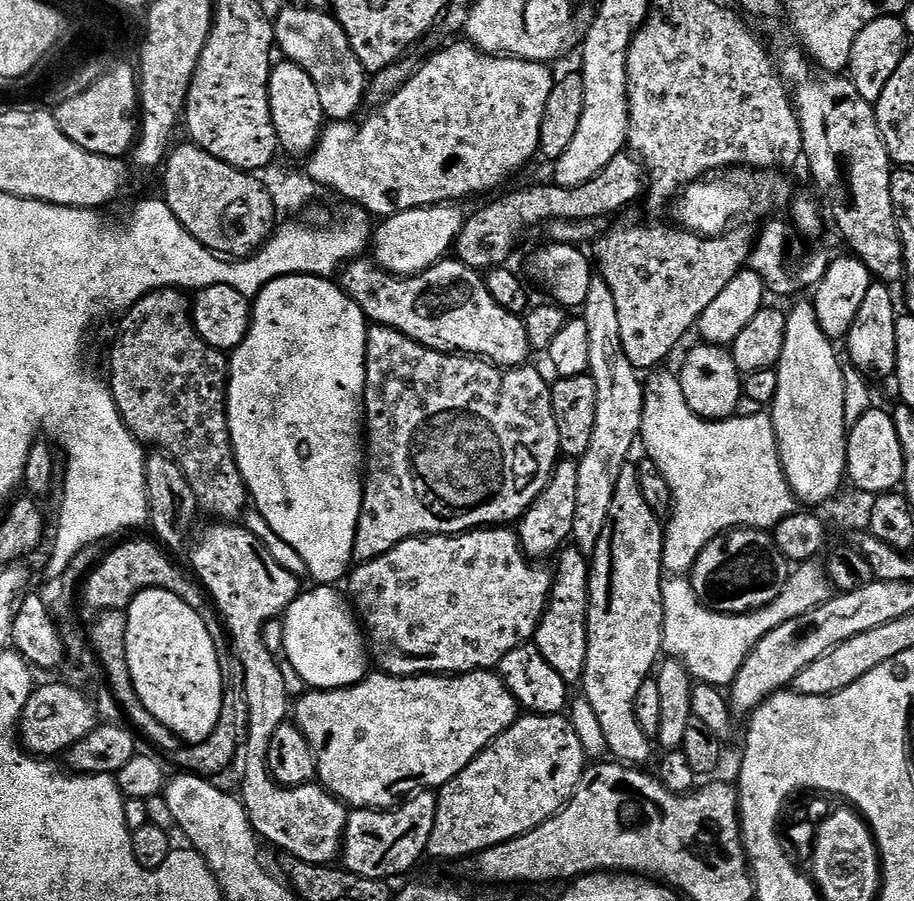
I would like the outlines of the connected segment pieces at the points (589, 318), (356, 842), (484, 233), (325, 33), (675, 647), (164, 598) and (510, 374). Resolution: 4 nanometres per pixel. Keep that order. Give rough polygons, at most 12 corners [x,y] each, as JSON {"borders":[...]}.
{"borders":[[[599,278],[582,318],[597,388],[570,540],[590,554],[638,444],[644,384]],[[437,793],[349,811],[343,867],[395,881],[425,859]],[[620,152],[582,186],[520,188],[469,215],[468,267],[503,265],[520,235],[554,220],[600,222],[634,203],[646,172]],[[335,15],[274,16],[279,55],[310,74],[325,117],[351,121],[366,73]],[[816,560],[782,594],[732,616],[688,578],[662,583],[663,651],[693,681],[723,689],[782,622],[824,603]],[[178,594],[124,618],[138,698],[185,745],[221,717],[223,667]],[[366,338],[353,561],[519,521],[549,381]]]}

